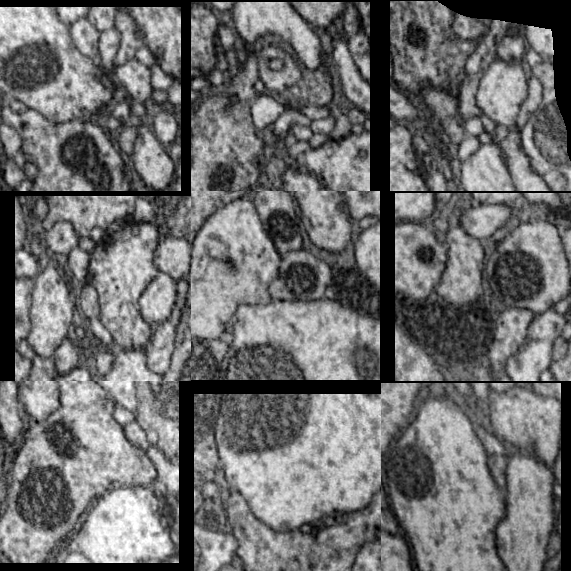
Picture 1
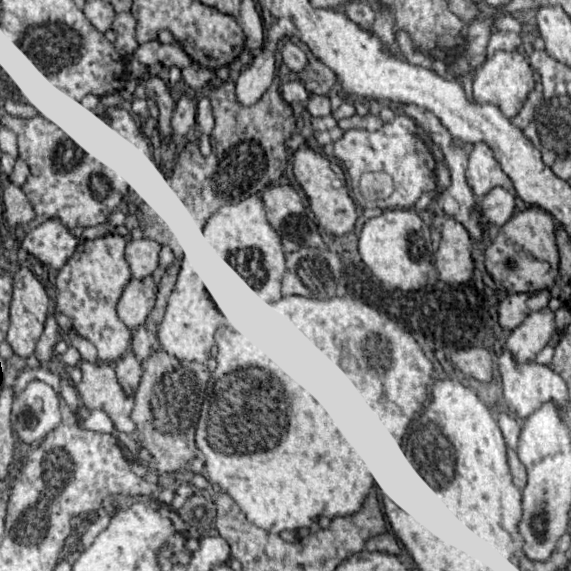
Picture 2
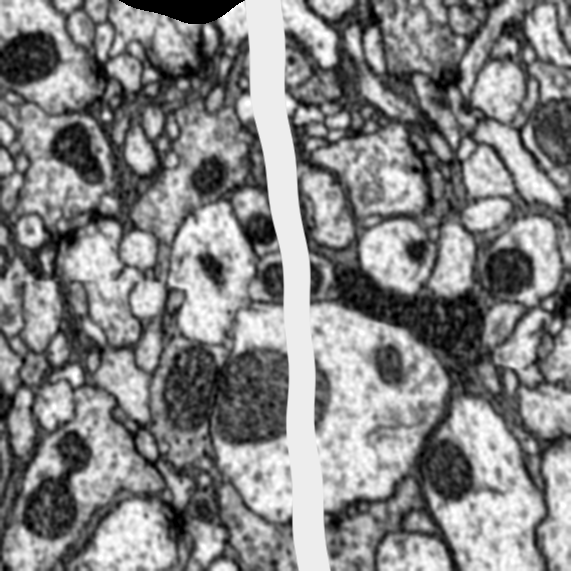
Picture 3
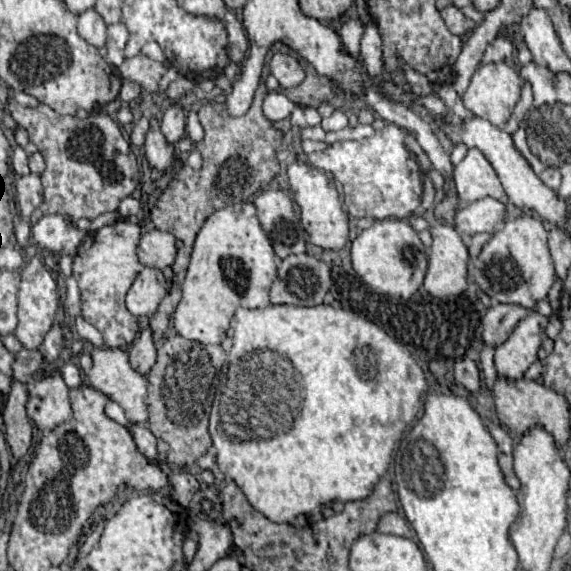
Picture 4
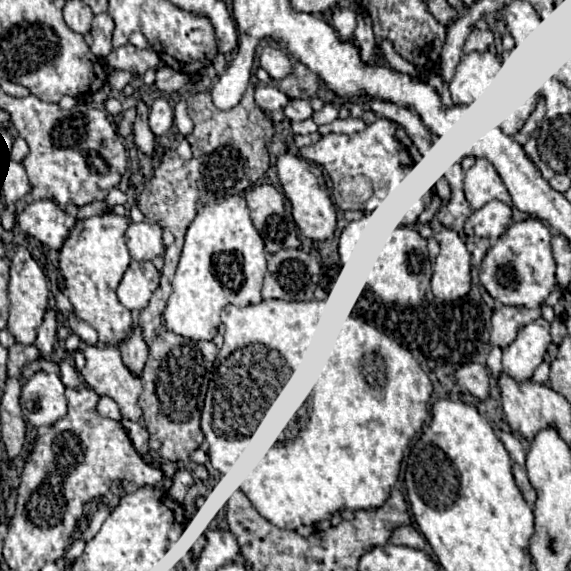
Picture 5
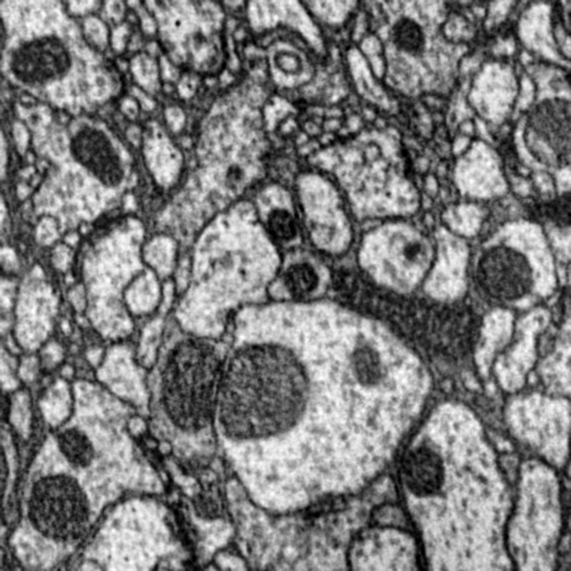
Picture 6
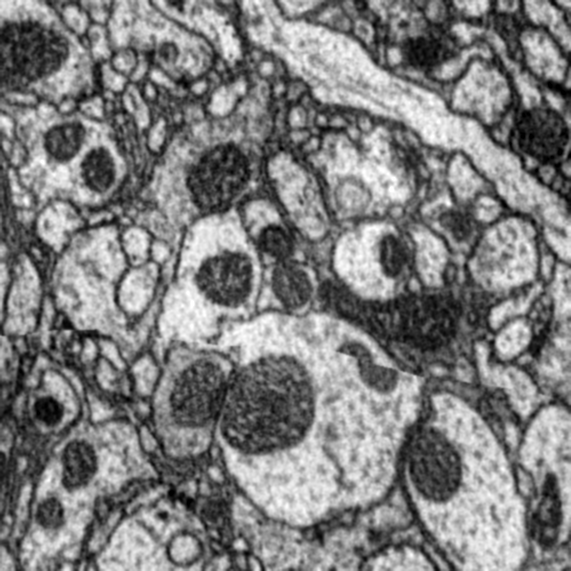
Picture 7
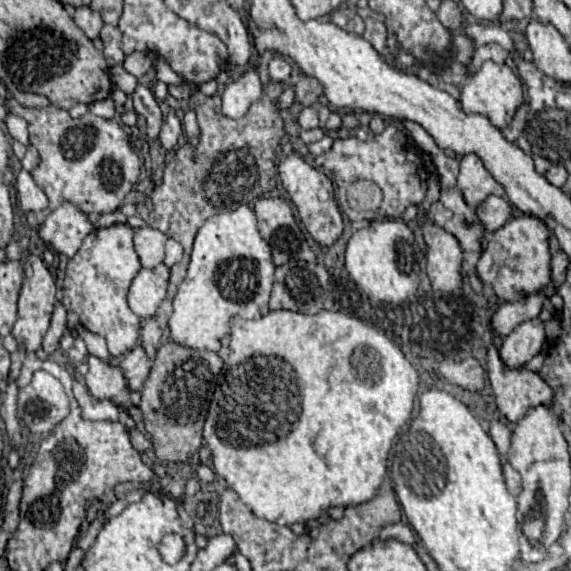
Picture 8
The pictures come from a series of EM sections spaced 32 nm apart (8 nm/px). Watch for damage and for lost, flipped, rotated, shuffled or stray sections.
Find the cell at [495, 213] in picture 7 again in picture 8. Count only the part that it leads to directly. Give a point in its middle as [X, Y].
[493, 213]

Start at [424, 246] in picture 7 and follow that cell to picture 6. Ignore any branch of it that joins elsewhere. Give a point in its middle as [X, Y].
[447, 283]

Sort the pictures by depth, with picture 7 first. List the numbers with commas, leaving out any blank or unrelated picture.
7, 8, 2, 5, 4, 3, 1, 6

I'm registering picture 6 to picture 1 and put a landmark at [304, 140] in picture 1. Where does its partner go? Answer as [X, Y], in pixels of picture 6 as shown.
[315, 138]

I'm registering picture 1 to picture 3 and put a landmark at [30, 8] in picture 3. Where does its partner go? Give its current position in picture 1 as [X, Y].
[34, 15]

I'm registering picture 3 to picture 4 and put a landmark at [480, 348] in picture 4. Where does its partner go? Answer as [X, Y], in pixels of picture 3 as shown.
[481, 346]

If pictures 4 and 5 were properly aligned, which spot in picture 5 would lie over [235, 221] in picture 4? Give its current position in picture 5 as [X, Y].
[227, 215]

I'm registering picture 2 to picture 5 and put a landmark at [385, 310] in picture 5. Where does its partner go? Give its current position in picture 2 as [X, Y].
[388, 293]

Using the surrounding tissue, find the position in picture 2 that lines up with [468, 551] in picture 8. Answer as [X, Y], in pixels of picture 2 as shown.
[460, 559]

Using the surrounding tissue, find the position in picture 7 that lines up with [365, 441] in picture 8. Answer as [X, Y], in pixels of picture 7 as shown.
[376, 442]

